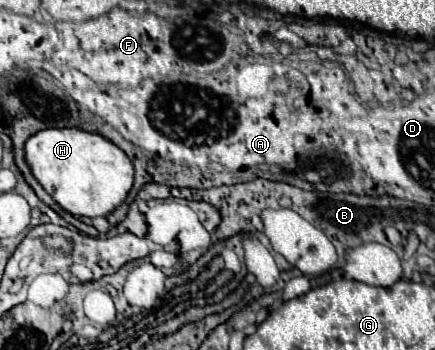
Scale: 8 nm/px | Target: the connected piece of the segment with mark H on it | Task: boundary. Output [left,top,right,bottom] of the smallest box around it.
[24,128,134,216]

